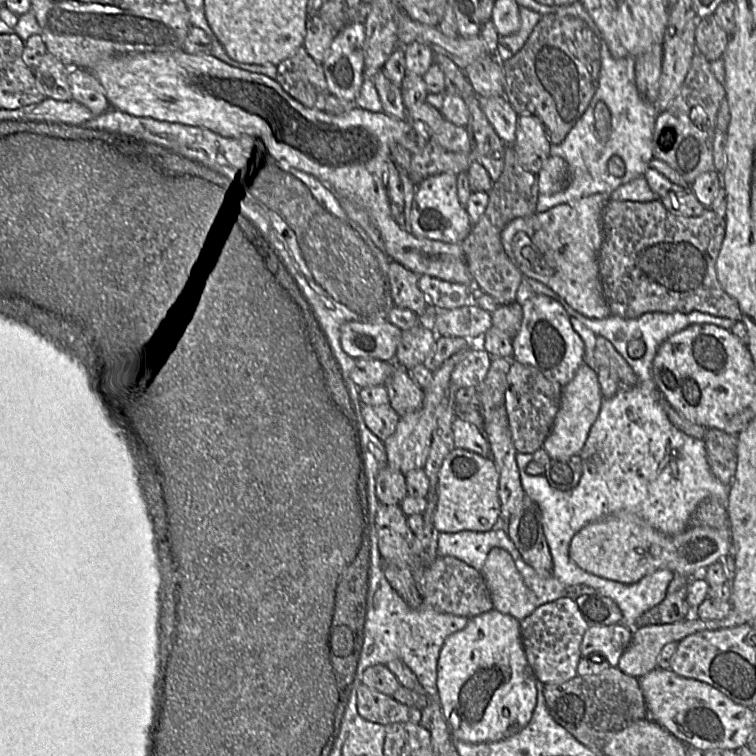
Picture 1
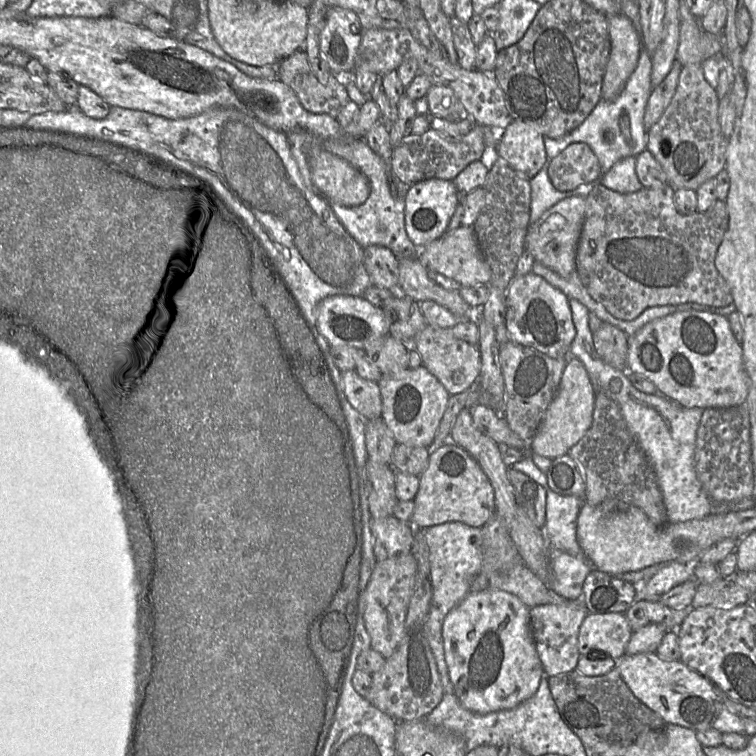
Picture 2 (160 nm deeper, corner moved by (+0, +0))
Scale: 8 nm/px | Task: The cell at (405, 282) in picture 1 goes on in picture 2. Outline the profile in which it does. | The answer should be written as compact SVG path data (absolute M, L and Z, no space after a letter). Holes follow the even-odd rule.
M372 245L364 248L364 266L373 285L398 290L399 259L386 247Z

